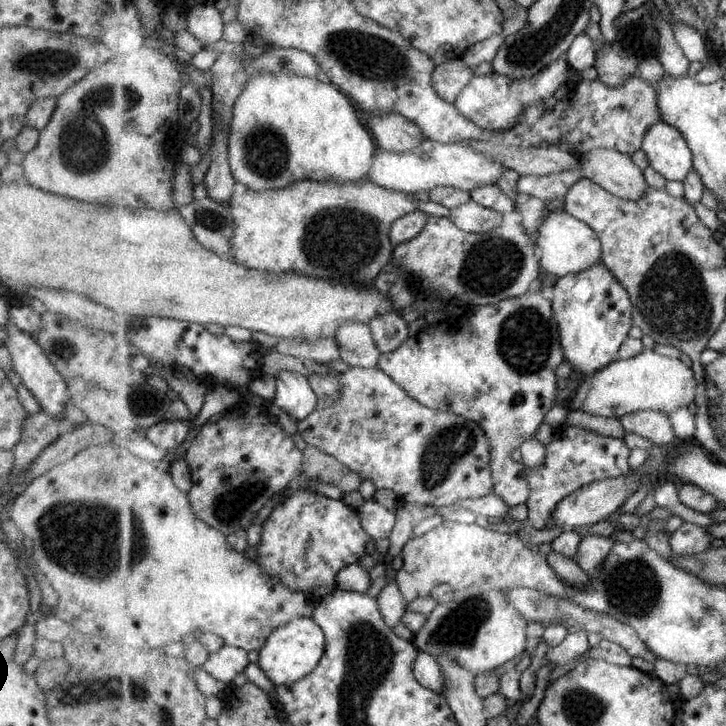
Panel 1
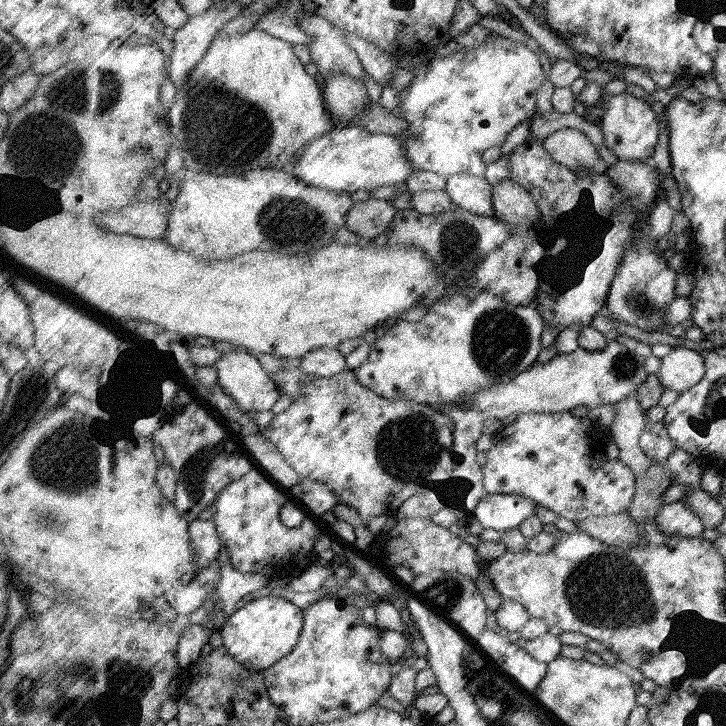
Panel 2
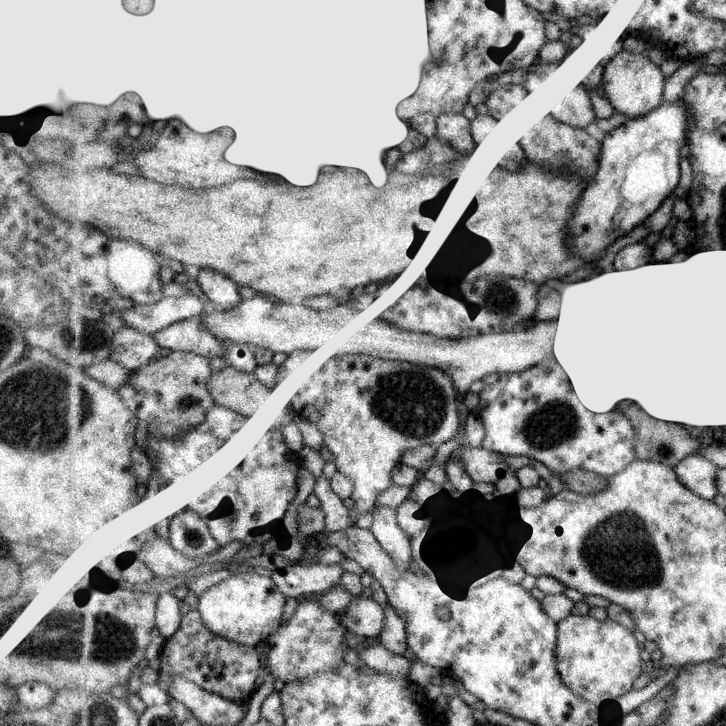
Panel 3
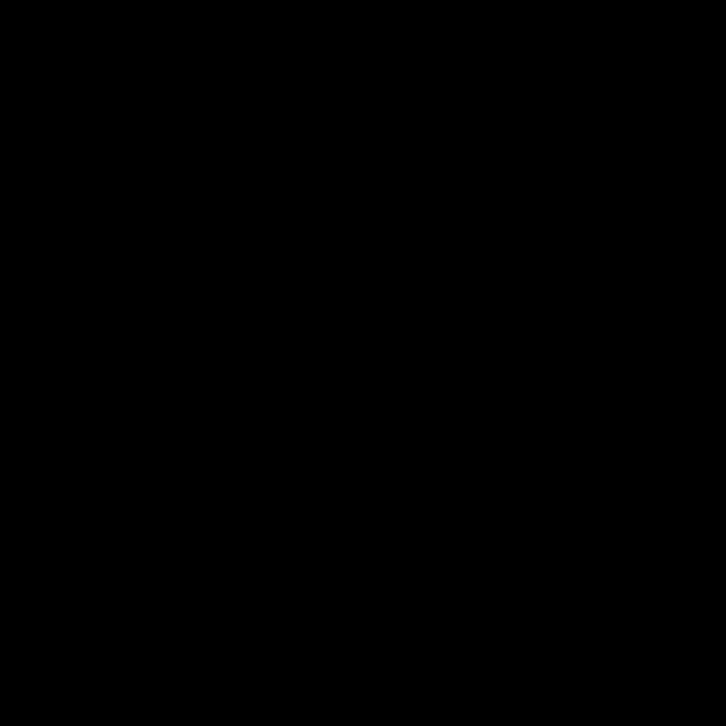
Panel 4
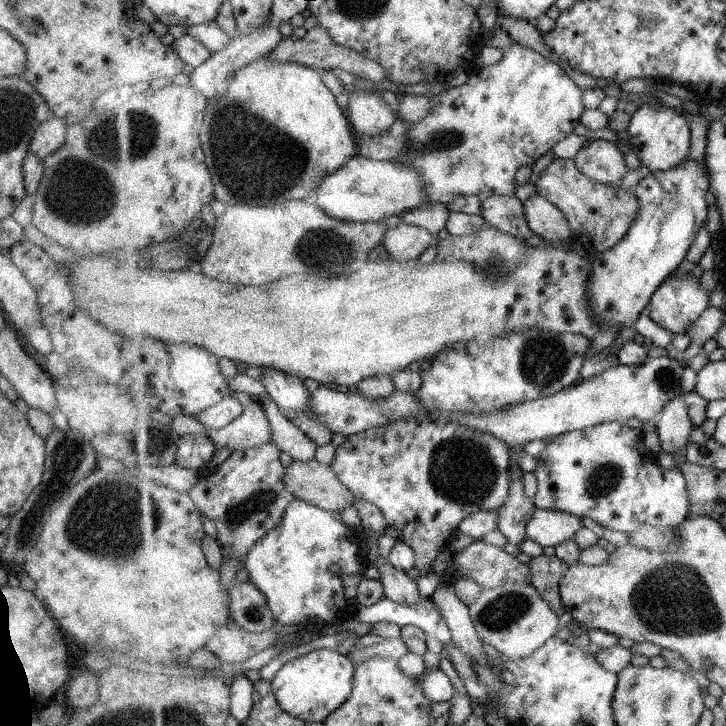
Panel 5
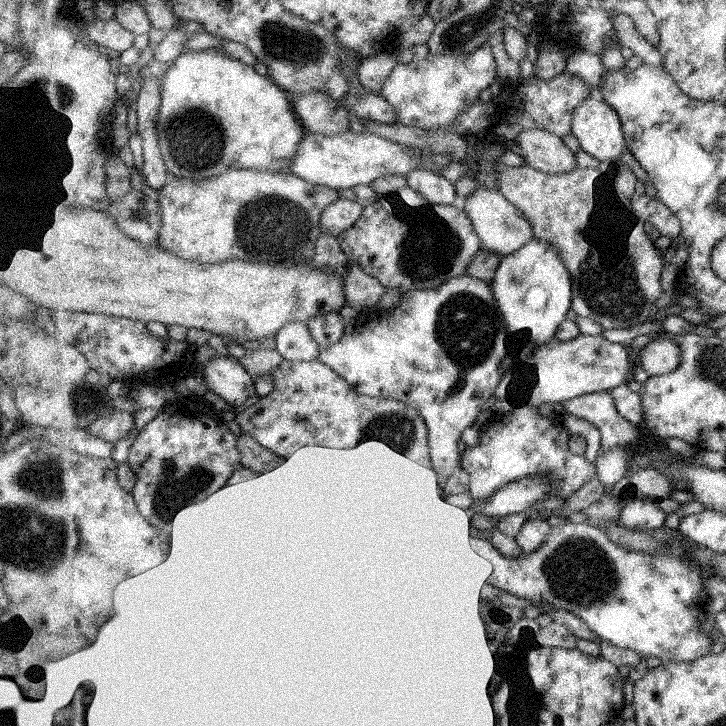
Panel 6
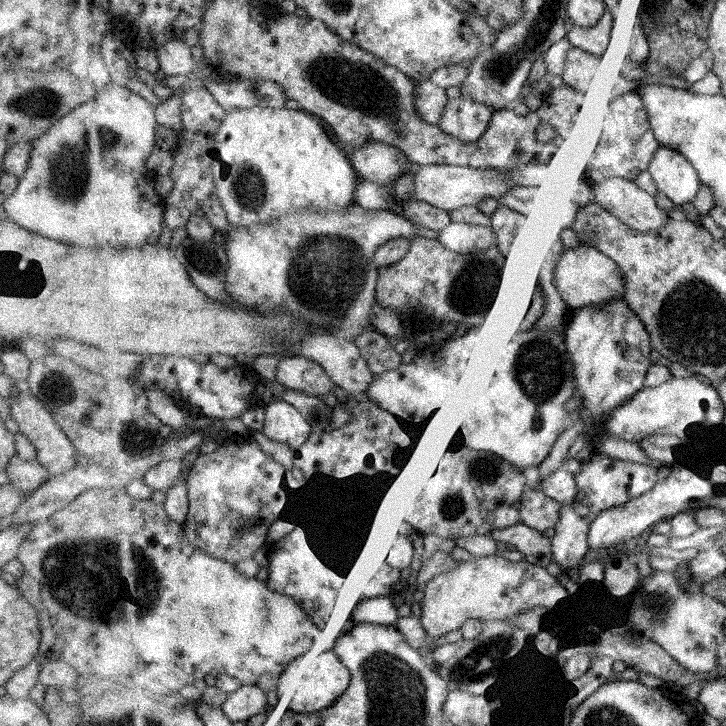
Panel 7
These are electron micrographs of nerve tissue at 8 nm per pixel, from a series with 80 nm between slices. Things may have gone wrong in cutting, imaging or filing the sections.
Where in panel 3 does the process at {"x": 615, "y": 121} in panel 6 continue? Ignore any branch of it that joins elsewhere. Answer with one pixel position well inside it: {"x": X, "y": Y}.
{"x": 634, "y": 86}

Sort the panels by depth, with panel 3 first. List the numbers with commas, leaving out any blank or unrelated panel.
3, 5, 2, 6, 1, 7

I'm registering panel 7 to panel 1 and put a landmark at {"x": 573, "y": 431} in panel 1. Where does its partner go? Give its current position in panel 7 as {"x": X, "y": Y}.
{"x": 593, "y": 458}

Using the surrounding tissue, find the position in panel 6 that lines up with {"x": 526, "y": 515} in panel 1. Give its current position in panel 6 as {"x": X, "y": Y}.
{"x": 471, "y": 502}

